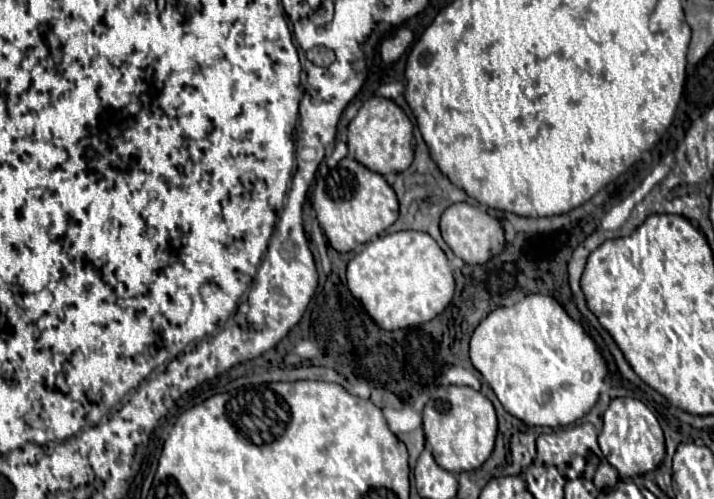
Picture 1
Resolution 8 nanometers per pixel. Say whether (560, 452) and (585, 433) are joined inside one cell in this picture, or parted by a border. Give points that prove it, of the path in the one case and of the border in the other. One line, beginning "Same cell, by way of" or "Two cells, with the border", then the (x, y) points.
Same cell, by way of (574, 436)

